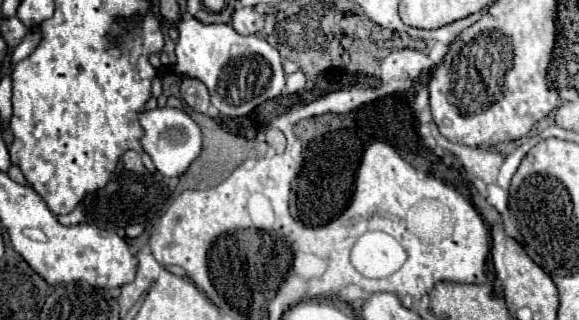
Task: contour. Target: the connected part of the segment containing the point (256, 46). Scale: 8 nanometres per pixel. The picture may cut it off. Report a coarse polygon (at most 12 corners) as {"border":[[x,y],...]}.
{"border":[[178,24],[180,76],[224,116],[280,96],[282,58],[230,24]]}

